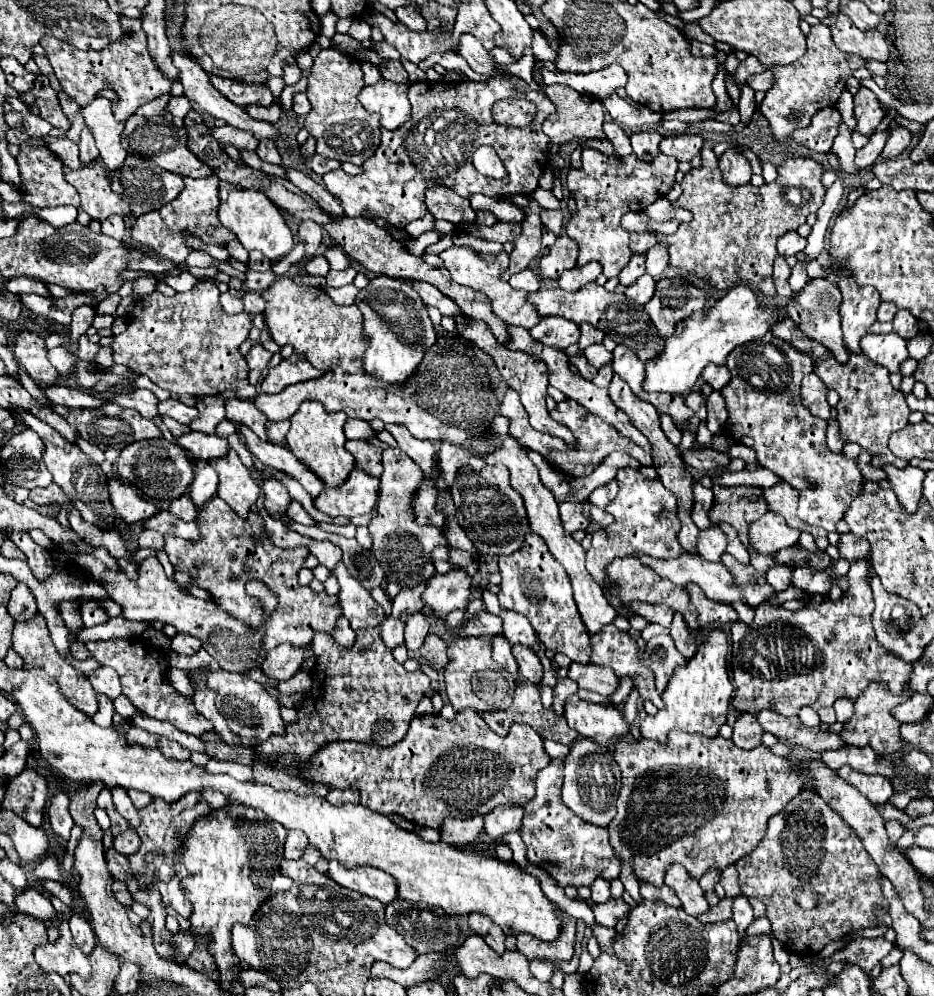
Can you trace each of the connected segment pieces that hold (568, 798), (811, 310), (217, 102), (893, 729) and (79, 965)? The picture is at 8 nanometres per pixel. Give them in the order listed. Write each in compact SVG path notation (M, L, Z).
M587 738L577 740L565 758L565 780L561 788L561 798L567 808L571 808L585 822L595 826L607 826L615 816L615 802L621 790L621 770L613 760L609 746L595 746Z
M813 278L813 280L807 282L807 286L793 300L789 300L783 306L783 312L799 326L799 330L807 338L823 344L841 364L845 364L849 360L849 354L847 354L847 348L841 342L841 316L839 316L839 306L841 306L841 290L839 290L839 286L833 284L833 282L829 282L829 280Z
M173 50L173 52L171 52L171 58L173 58L175 68L181 70L181 84L185 86L185 92L183 92L183 94L185 94L191 102L195 102L195 106L197 106L201 112L205 112L205 114L209 114L209 116L215 116L215 118L223 118L223 120L225 120L229 126L233 126L233 128L249 130L249 132L253 132L253 136L259 138L259 140L263 140L263 138L277 140L277 138L279 138L279 130L277 130L273 124L269 124L269 122L259 122L259 120L251 118L243 108L239 108L239 106L235 106L233 102L229 102L227 98L223 98L223 96L209 84L207 72L203 72L203 68L201 68L191 56L185 56L185 54Z
M871 682L871 686L867 686L867 690L855 700L855 714L853 718L843 726L841 730L841 740L849 746L857 746L857 748L873 748L877 754L893 754L899 752L903 746L903 740L899 736L899 722L895 722L895 718L891 718L891 708L899 702L903 702L903 698L911 698L911 694L907 694L907 690L899 696L887 694L887 690L883 690L883 686L879 686L877 682Z
M61 930L61 940L55 944L43 944L35 952L37 962L47 972L57 972L59 976L79 974L81 978L91 978L91 964L87 956L75 946L69 930Z

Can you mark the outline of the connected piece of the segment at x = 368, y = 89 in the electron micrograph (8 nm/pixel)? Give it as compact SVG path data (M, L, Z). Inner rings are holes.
M377 82L373 86L365 86L359 92L359 102L369 110L381 116L381 126L387 130L395 130L411 118L411 104L407 98L407 84L395 82Z

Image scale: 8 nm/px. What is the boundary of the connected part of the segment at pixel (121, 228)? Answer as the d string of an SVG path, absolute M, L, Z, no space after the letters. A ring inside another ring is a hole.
M109 216L101 222L101 232L111 236L111 238L117 238L117 240L123 240L125 236L125 220L123 216Z

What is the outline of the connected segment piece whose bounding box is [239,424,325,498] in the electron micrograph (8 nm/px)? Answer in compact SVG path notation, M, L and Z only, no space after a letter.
M243 424L239 426L239 430L245 434L247 450L251 454L255 454L263 464L295 478L309 492L311 498L317 498L323 492L323 488L325 488L323 480L307 464L303 464L299 458L295 458L285 446L263 442L261 438L255 438L255 434L251 434L251 430L247 430L247 426L243 426Z

